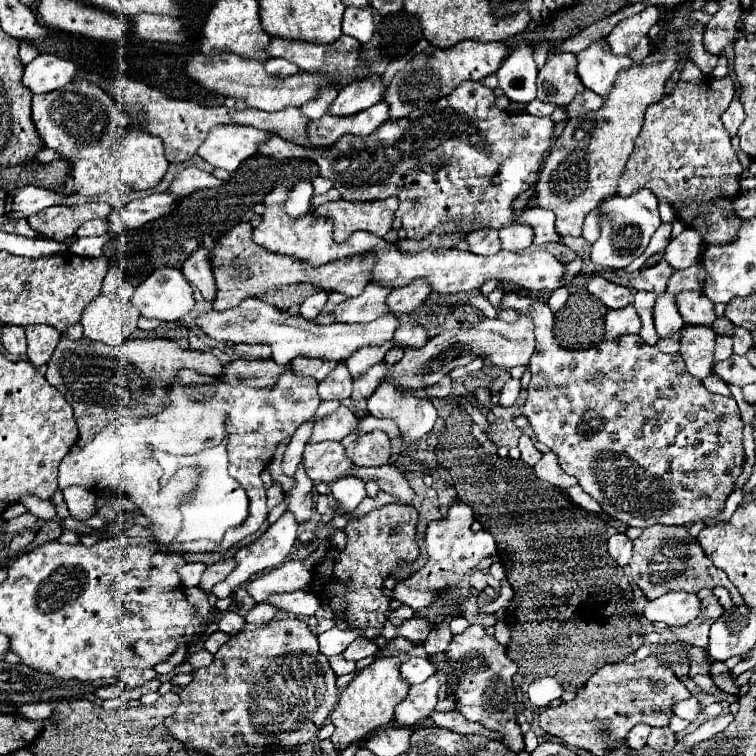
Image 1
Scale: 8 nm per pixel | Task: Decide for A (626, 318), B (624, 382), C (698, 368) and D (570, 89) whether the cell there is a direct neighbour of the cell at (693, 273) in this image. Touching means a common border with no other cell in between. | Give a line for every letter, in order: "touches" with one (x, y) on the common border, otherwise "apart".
A: apart
B: apart
C: apart
D: apart

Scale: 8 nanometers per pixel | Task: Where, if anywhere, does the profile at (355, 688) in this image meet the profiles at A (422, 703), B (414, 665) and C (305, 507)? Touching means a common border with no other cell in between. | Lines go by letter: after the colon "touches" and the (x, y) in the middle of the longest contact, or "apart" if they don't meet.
A: touches (400, 702)
B: touches (400, 675)
C: apart

